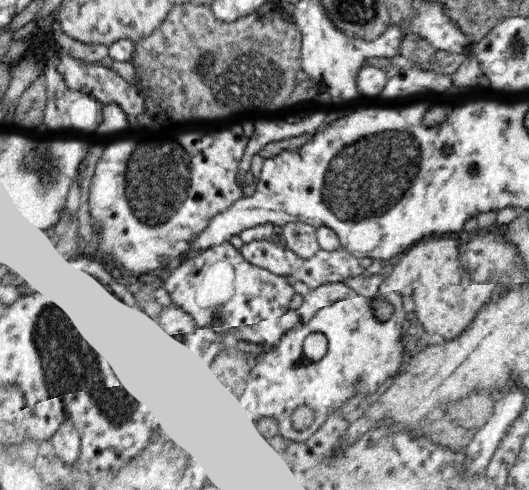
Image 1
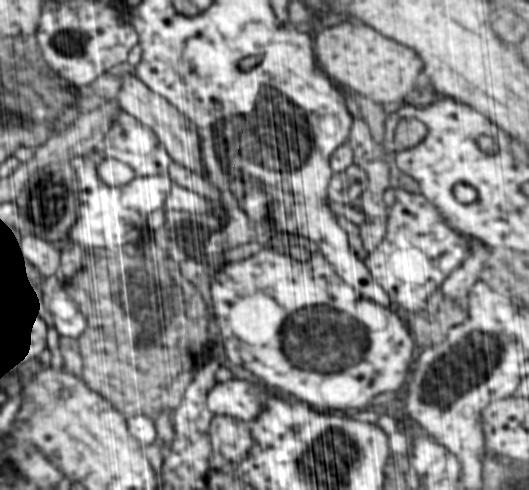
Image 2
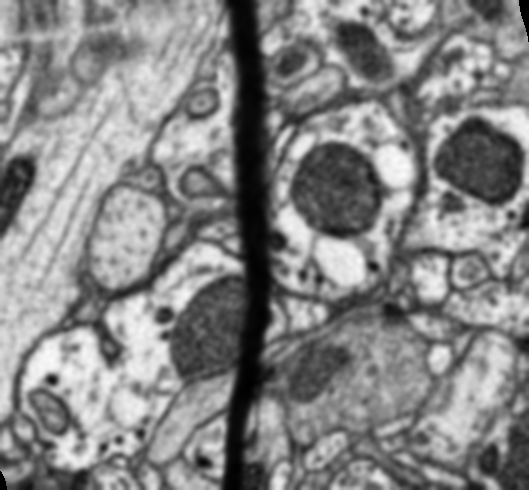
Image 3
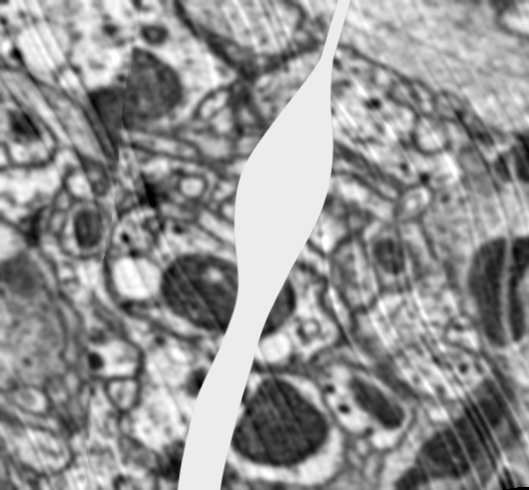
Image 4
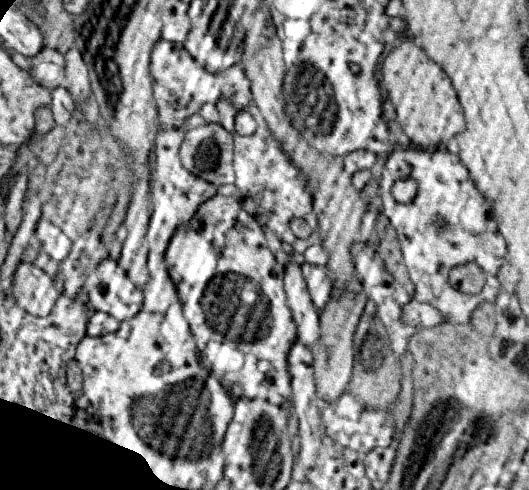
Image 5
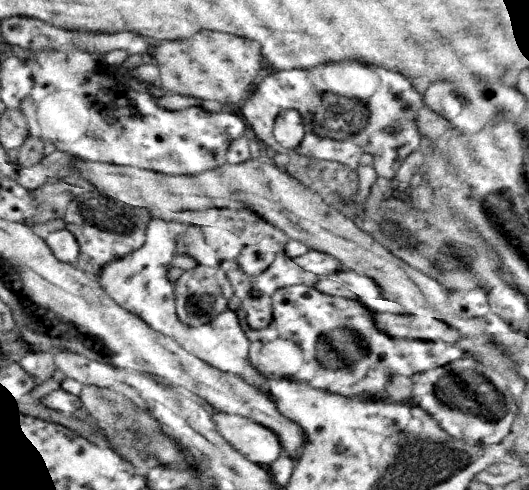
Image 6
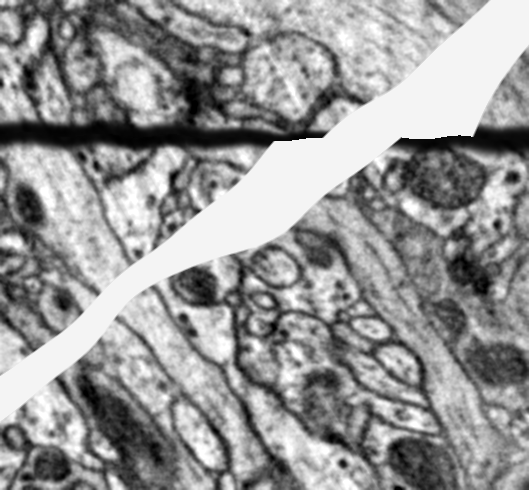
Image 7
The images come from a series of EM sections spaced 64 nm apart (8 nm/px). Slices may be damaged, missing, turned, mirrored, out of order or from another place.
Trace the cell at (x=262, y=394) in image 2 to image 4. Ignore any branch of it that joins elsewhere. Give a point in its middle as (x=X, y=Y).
(x=114, y=359)

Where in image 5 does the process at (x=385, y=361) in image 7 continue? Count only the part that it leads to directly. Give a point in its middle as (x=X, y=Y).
(x=303, y=311)

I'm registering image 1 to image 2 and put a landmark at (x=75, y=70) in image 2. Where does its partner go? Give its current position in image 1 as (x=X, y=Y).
(x=488, y=50)

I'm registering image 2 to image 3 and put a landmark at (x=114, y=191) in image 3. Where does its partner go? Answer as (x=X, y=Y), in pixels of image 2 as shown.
(x=411, y=59)

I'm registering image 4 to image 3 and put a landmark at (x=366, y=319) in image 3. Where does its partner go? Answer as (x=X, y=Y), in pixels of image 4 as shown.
(x=72, y=330)

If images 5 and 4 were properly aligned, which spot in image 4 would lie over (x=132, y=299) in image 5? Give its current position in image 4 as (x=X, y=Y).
(x=121, y=350)

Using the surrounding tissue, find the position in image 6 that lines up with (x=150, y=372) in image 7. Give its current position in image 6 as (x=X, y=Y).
(x=180, y=402)

